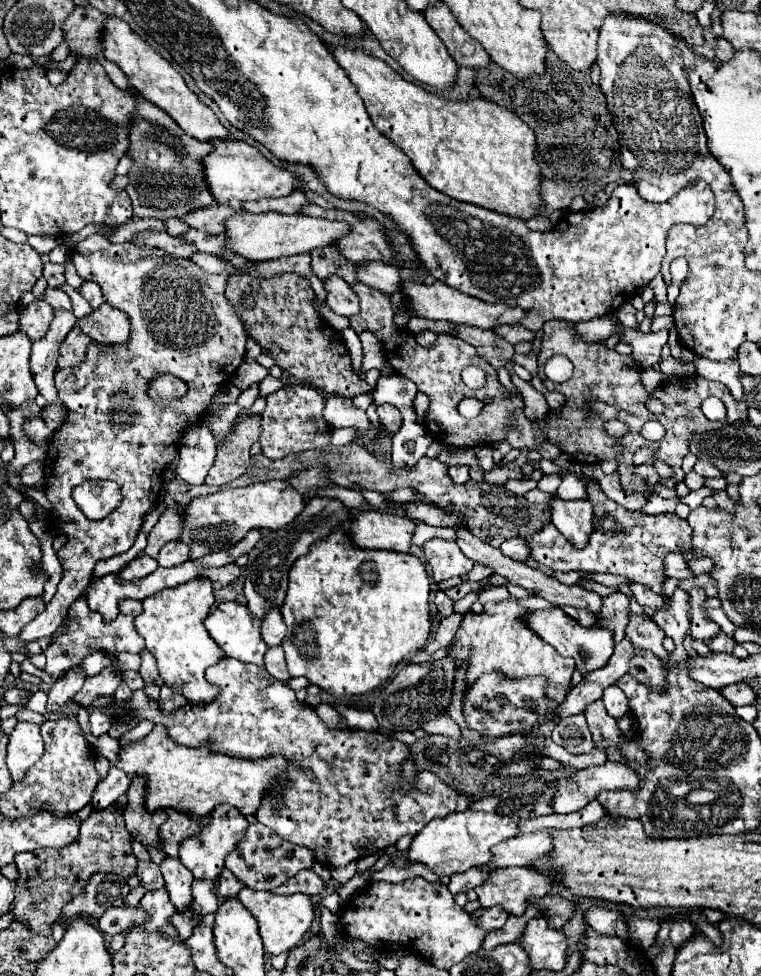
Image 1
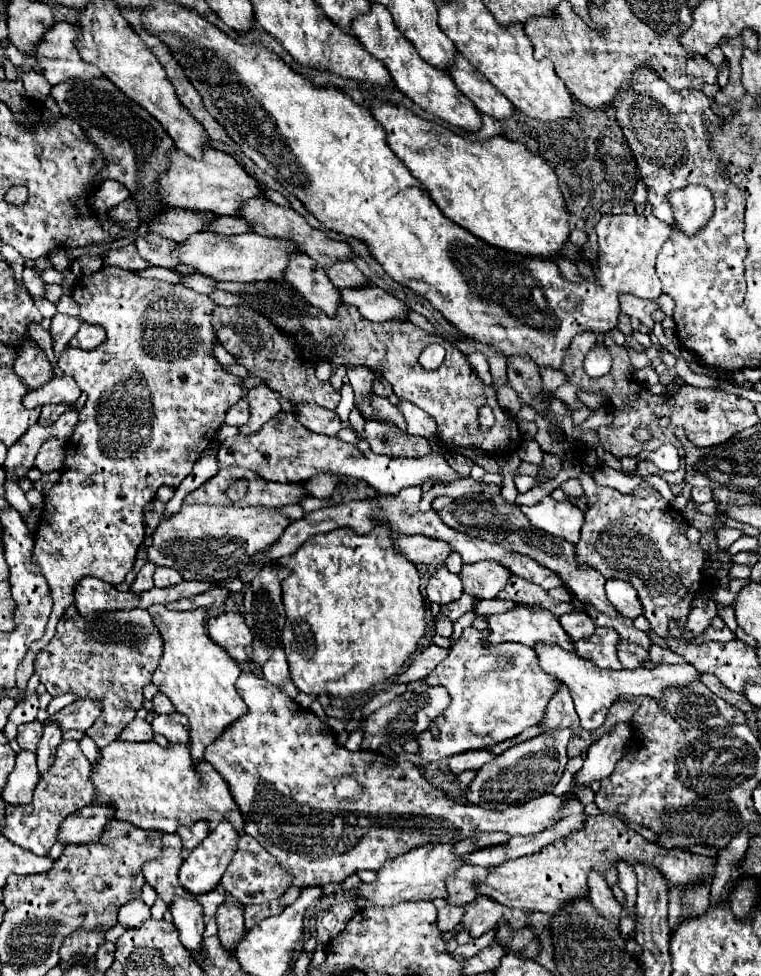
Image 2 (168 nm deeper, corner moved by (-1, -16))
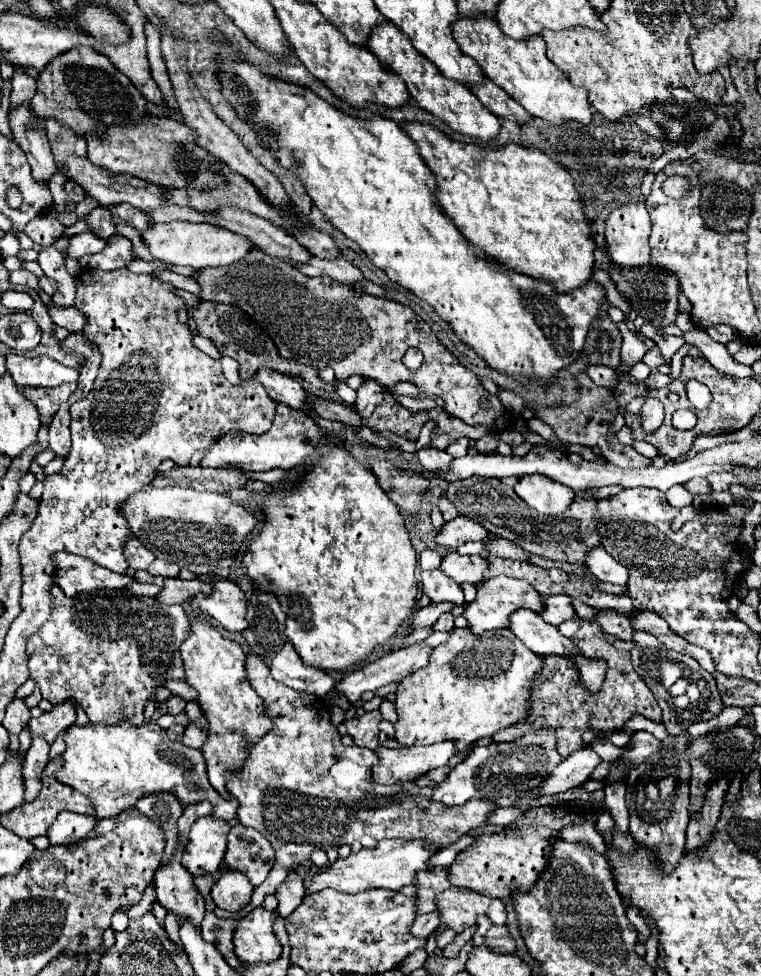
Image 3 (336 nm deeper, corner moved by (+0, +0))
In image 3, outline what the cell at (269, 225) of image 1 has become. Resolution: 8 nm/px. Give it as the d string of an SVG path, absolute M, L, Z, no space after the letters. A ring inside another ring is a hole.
M170 222L170 224L154 224L146 232L140 234L148 252L162 262L192 266L192 268L208 268L208 266L228 266L236 260L242 260L248 250L252 250L252 242L234 232L226 232L224 228L216 228L212 224L192 224L192 222Z

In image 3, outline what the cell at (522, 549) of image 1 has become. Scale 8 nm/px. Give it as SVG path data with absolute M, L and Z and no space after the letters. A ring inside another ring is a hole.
M448 552L440 562L440 570L456 580L456 584L478 584L484 578L486 568L488 562L482 556L460 556L458 552Z

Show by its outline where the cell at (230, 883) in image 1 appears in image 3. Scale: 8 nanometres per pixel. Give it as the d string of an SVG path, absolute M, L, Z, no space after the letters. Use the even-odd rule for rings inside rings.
M208 874L208 876L200 876L200 878L194 878L194 886L196 886L196 890L204 896L204 902L206 902L206 910L214 910L216 908L216 904L212 902L212 898L210 898L210 888L212 888L212 884L214 884L214 878Z

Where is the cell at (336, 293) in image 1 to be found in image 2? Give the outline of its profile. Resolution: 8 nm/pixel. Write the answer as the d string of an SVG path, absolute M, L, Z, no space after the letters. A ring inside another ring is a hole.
M299 252L291 256L291 264L283 276L283 280L295 286L295 290L311 304L321 308L327 316L333 316L341 306L341 290L333 286L327 278L325 270L319 264L313 264L313 258Z

